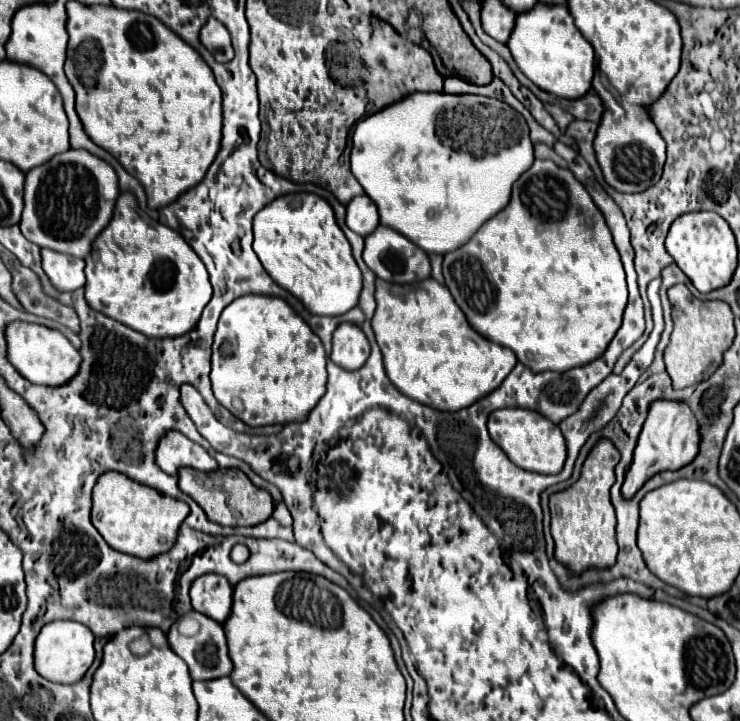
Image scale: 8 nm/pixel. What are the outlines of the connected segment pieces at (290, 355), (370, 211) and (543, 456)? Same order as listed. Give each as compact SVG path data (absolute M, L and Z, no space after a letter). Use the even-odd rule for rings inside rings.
M243 295L227 305L219 317L211 355L213 393L249 427L299 423L325 395L325 361L321 339L283 299Z
M359 195L347 203L347 227L361 237L367 237L379 225L375 203L367 195Z
M507 407L489 415L487 423L491 439L505 451L505 455L521 469L535 473L559 473L567 457L567 445L561 429L537 411Z

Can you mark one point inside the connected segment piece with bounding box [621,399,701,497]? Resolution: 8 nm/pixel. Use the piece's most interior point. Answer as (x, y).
(670, 438)

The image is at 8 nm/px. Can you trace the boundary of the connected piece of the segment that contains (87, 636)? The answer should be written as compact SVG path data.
M53 621L47 623L35 641L35 669L53 683L77 683L83 679L87 669L95 661L95 649L93 649L95 635L89 627L83 627L83 623L77 621Z

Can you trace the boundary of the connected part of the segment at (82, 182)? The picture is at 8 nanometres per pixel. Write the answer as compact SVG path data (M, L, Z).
M69 149L25 175L21 233L39 247L85 259L95 237L111 221L117 197L119 185L113 167L85 149Z

